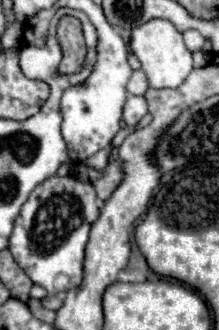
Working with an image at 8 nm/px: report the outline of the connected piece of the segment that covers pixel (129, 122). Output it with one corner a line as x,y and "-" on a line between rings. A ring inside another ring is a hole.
128,96
126,98
126,104
124,104
124,114
122,114
122,118
124,118
124,122
126,122
126,126
136,126
140,120
142,120
142,116
148,112
148,106
146,106
146,100
144,100
144,96

